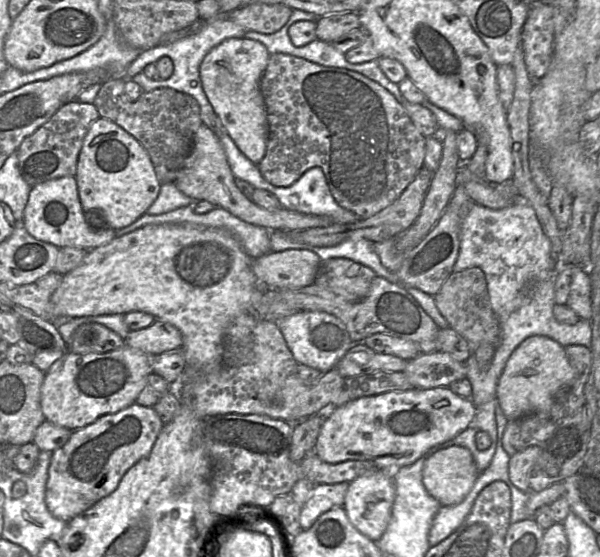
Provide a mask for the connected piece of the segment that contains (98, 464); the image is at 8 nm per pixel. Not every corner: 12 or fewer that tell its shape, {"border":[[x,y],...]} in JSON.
{"border":[[133,403],[72,431],[45,490],[67,523],[111,494],[163,426]]}

